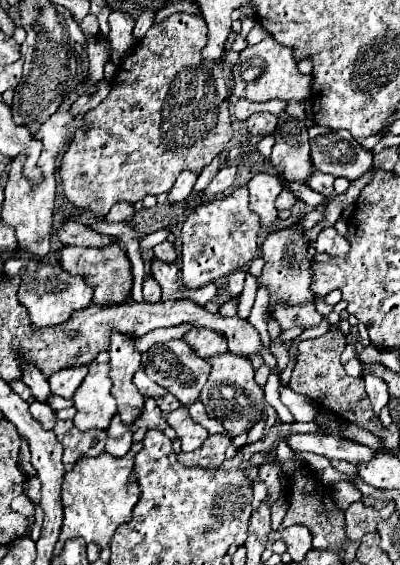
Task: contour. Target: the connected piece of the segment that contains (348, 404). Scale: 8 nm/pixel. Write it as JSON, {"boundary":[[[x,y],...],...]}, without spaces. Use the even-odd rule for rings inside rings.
{"boundary":[[[331,327],[323,337],[301,341],[299,343],[299,353],[301,355],[299,355],[299,361],[293,369],[289,387],[295,393],[307,395],[313,401],[321,403],[323,407],[335,411],[343,421],[363,425],[371,433],[381,435],[381,421],[377,417],[373,417],[373,413],[371,413],[371,403],[369,403],[369,397],[365,393],[363,377],[347,375],[343,365],[339,363],[339,355],[345,349],[345,345],[347,345],[347,337],[341,333],[339,327]]]}

